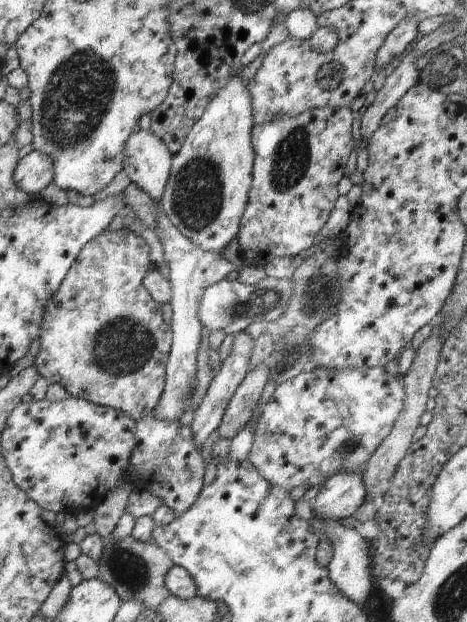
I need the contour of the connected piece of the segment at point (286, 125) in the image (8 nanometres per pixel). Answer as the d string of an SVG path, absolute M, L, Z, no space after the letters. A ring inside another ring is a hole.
M317 108L310 109L302 114L296 116L281 116L277 119L270 120L269 122L263 122L258 126L252 128L251 132L251 145L255 152L254 166L252 169L252 186L248 193L248 204L245 208L243 217L241 218L241 227L239 228L238 243L240 245L239 252L243 259L244 264L249 266L257 266L263 268L269 261L273 261L274 257L295 257L302 251L309 249L314 245L315 237L325 223L327 223L329 214L334 208L337 198L340 196L337 191L337 184L341 181L341 178L348 175L347 171L347 159L349 154L353 151L354 141L351 134L353 129L353 121L358 118L358 115L351 110L351 108Z

